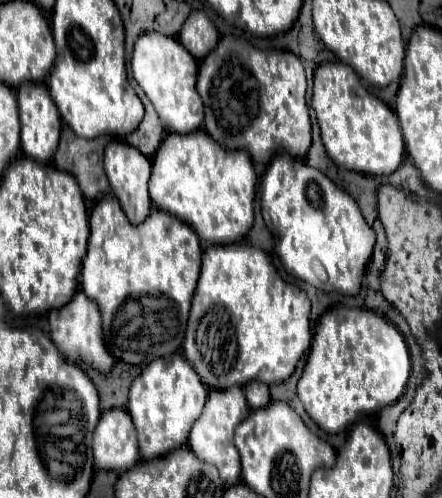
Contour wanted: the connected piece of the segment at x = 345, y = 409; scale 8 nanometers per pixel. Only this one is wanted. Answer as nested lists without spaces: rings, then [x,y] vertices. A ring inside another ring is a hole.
[[[329,309],[316,327],[298,395],[312,421],[334,435],[350,427],[358,413],[380,411],[396,403],[410,377],[408,347],[398,329],[368,309]]]

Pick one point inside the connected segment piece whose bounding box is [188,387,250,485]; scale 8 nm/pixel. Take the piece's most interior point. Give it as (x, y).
(212, 438)

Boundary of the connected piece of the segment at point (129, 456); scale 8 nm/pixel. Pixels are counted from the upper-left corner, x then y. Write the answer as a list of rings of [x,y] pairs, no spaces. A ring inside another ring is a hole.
[[[126,409],[104,411],[92,439],[94,465],[102,471],[122,473],[138,463],[138,437]]]

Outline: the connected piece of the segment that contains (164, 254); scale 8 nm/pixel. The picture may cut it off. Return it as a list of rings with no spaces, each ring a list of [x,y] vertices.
[[[104,197],[92,209],[90,241],[88,253],[82,261],[80,285],[82,291],[86,291],[86,295],[90,295],[90,299],[94,299],[102,311],[104,341],[116,359],[130,365],[146,365],[162,355],[172,355],[182,347],[190,303],[200,275],[200,259],[202,249],[198,235],[186,223],[164,211],[152,209],[144,223],[130,225],[118,199],[114,197]]]

